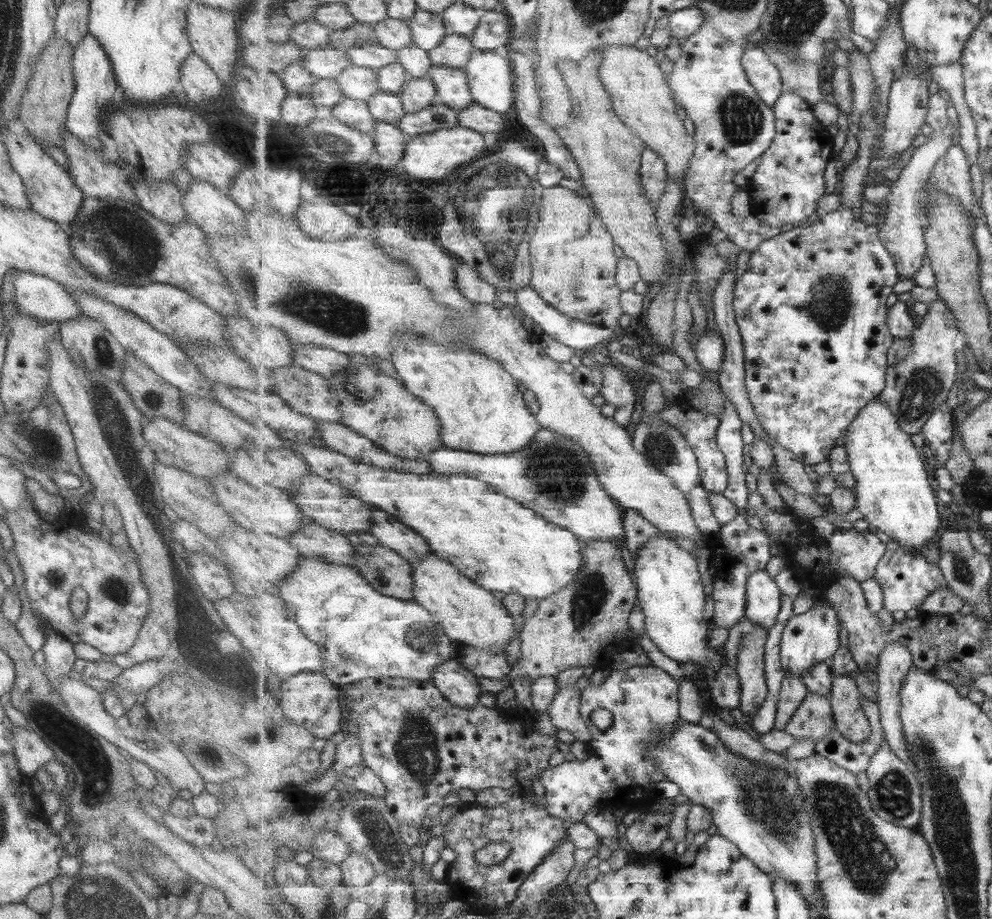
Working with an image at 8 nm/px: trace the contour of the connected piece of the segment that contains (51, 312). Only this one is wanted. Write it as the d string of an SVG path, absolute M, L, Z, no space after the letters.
M19 270L13 288L17 310L36 319L65 322L82 314L75 297L45 276Z

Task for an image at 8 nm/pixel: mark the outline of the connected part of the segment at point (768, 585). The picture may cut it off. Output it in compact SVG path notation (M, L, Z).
M765 569L756 572L748 580L748 607L746 618L754 625L771 630L777 624L781 612L783 593Z

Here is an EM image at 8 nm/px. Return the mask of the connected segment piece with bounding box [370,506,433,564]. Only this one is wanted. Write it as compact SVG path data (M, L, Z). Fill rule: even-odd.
M371 506L373 528L370 533L383 547L395 550L410 563L415 563L433 554L427 540L401 523L395 516Z

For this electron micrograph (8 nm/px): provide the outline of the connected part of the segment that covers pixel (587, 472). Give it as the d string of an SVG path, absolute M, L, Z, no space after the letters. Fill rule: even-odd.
M542 427L540 434L534 438L531 446L520 450L517 454L512 452L511 454L485 455L443 446L430 456L426 456L425 460L429 461L432 471L435 473L443 475L463 474L484 481L491 487L497 488L497 493L519 502L525 508L532 509L556 526L569 529L569 532L573 532L581 541L586 543L597 541L619 543L625 537L623 509L615 502L611 494L603 489L603 485L597 477L597 469L592 465L592 460L587 451L582 447L582 444L566 436L561 436L548 428Z

